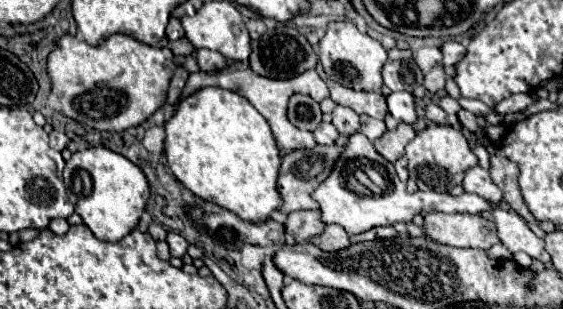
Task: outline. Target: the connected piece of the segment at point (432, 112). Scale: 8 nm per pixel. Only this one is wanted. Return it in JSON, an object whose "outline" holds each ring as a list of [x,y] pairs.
{"outline":[[[433,101],[425,107],[425,115],[431,119],[431,121],[435,123],[439,123],[439,125],[449,125],[447,124],[447,113],[443,111],[443,109],[439,109]]]}

